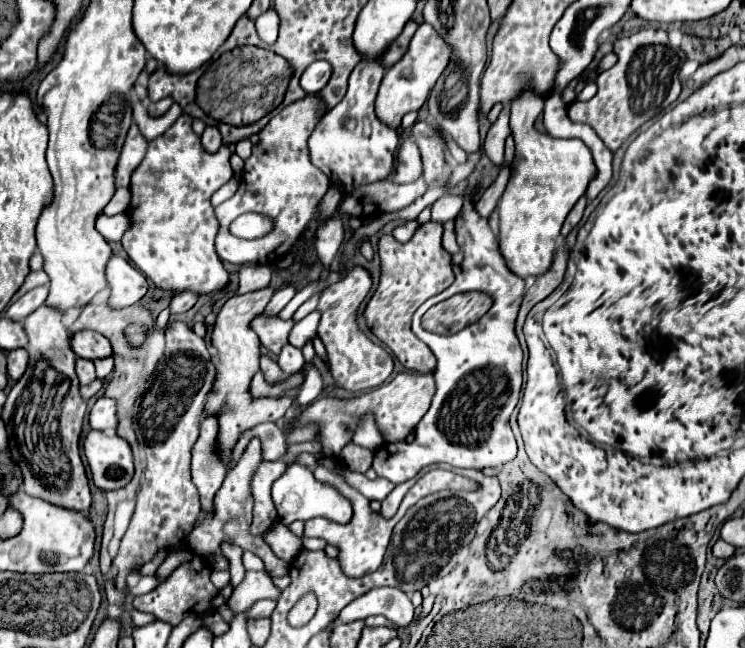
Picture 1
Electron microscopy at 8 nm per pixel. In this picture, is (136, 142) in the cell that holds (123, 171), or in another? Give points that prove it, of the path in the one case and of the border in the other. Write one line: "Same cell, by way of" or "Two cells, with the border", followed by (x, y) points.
Same cell, by way of (127, 150)

